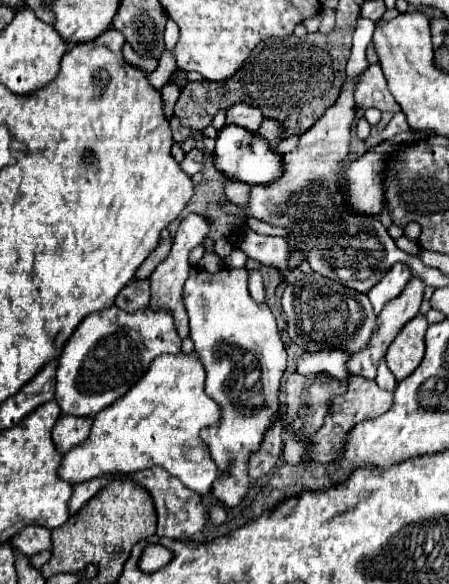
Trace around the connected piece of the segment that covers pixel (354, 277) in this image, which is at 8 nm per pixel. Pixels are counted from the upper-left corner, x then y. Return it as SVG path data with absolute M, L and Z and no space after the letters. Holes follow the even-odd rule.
M358 18L352 54L346 64L346 80L338 102L330 110L326 110L326 114L306 134L300 134L298 146L292 152L282 156L282 176L270 184L252 186L246 206L238 206L230 200L220 202L220 208L230 216L258 218L272 226L284 228L288 234L286 240L290 250L302 250L314 272L358 292L368 292L372 286L376 286L396 262L408 264L412 260L410 254L398 250L396 242L390 238L378 218L352 214L344 206L340 206L338 210L332 208L336 196L338 202L342 202L338 188L342 164L348 156L350 124L354 120L356 108L354 84L358 84L360 74L364 74L364 70L370 66L366 60L366 46L372 40L374 28L374 22ZM332 216L336 216L336 220L332 220Z

